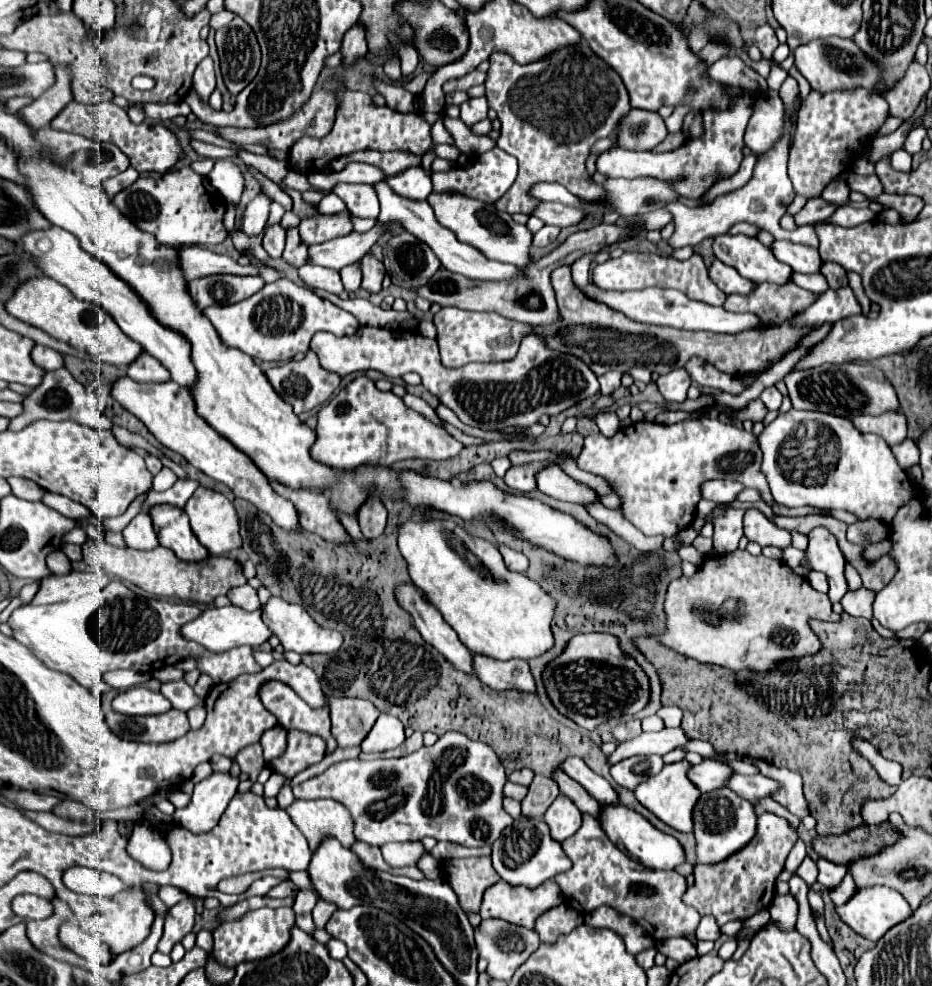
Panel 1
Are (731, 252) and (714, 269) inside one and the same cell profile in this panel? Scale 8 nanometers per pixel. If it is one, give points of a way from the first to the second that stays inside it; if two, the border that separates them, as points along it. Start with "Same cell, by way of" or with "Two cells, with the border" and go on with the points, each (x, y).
Two cells, with the border (717, 259), (727, 266), (732, 266), (735, 270), (739, 271), (741, 276), (755, 283)

